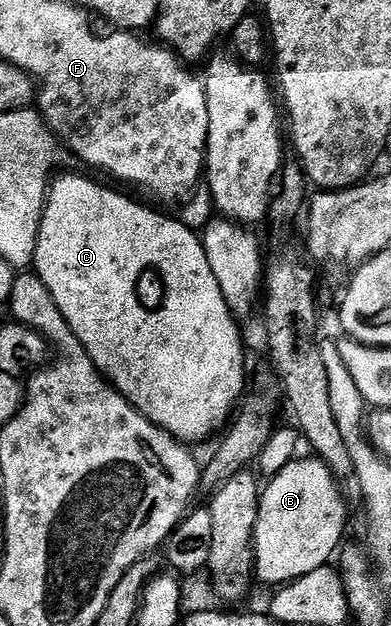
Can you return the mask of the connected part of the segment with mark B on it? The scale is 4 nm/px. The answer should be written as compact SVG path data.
M313 455L304 457L290 461L284 471L269 478L258 498L258 518L254 528L254 571L259 582L262 580L273 587L289 585L312 571L329 566L330 556L339 552L338 544L346 533L348 506L340 482L323 461Z

